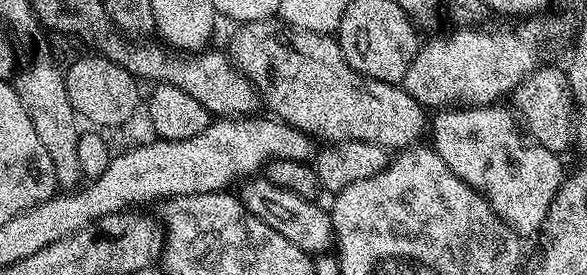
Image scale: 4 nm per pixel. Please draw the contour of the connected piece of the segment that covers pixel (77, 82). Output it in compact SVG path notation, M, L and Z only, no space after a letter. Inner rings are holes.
M87 53L81 59L73 61L64 71L66 93L70 93L70 105L74 105L77 116L81 120L89 119L91 126L96 129L104 127L120 127L132 119L136 110L141 110L142 95L136 76L131 75L122 65L110 61L105 55Z

